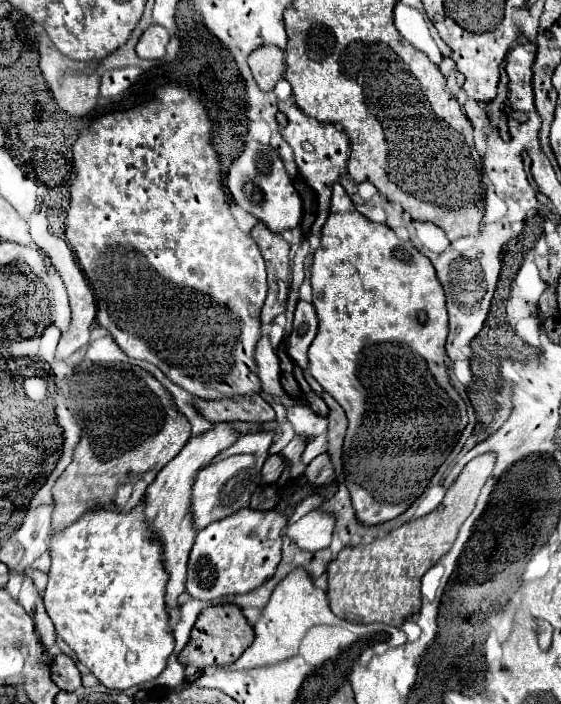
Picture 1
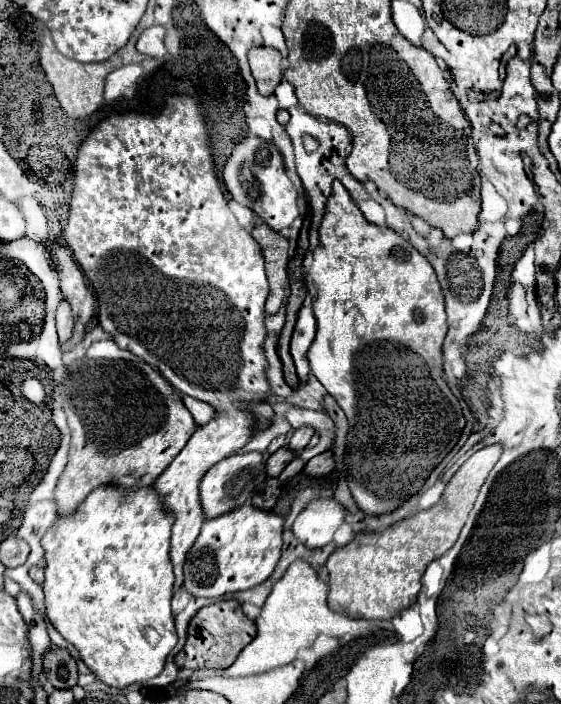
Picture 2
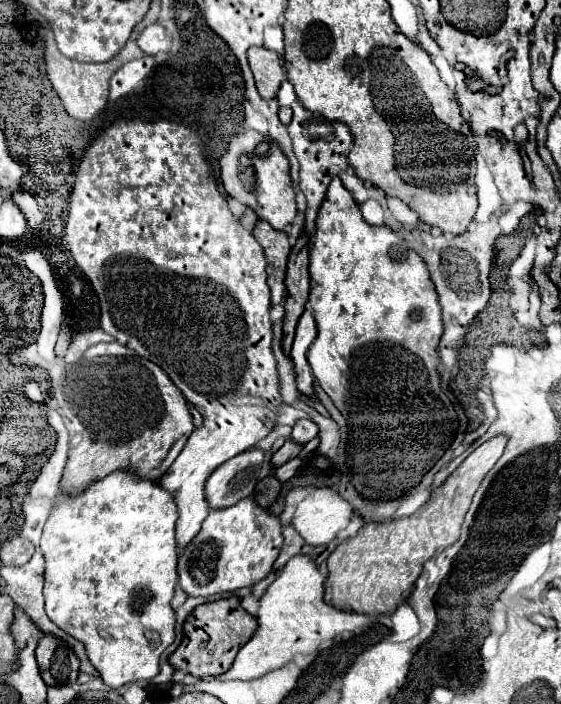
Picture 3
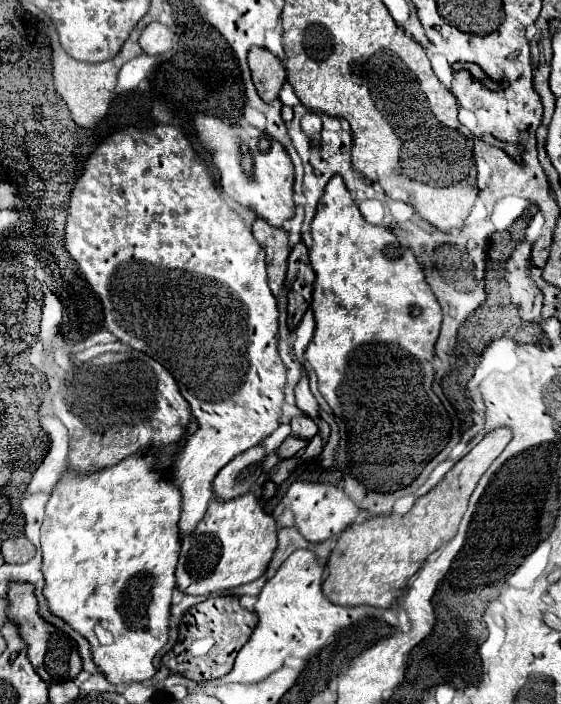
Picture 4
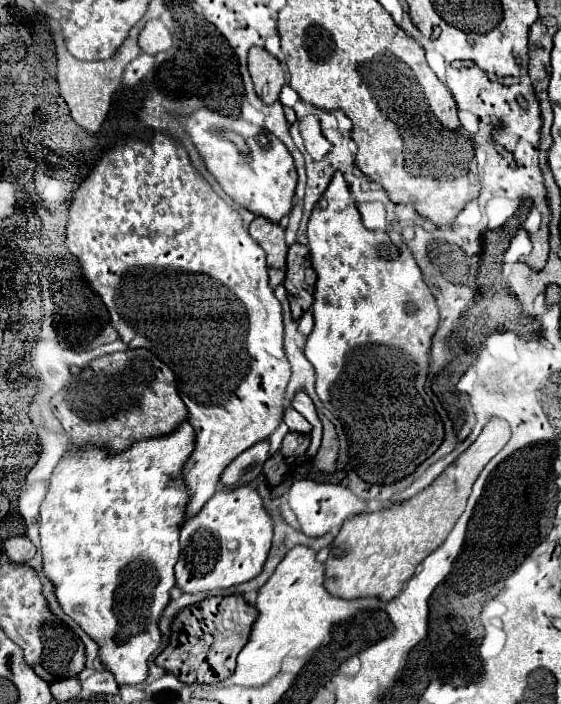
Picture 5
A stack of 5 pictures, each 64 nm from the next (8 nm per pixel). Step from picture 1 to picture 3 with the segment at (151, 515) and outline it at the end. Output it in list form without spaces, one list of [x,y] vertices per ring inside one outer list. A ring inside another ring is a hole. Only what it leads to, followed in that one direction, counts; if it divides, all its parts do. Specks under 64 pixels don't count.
[[[180,116],[178,122],[174,120],[126,120],[118,118],[110,124],[98,124],[98,120],[90,124],[82,124],[82,128],[92,128],[92,142],[86,146],[86,152],[78,164],[78,172],[74,176],[74,186],[70,194],[68,204],[68,218],[64,224],[64,246],[70,250],[72,260],[76,266],[84,272],[84,276],[94,286],[94,292],[100,300],[100,326],[104,332],[112,334],[118,344],[132,348],[138,356],[158,364],[170,380],[176,384],[176,388],[184,394],[188,402],[192,402],[202,414],[204,424],[192,432],[188,438],[184,450],[174,460],[174,464],[168,468],[168,472],[158,480],[158,484],[174,496],[176,508],[178,508],[178,522],[176,522],[176,544],[178,554],[194,540],[194,536],[200,532],[200,526],[204,518],[208,516],[210,508],[206,504],[204,496],[204,482],[222,462],[228,458],[244,452],[246,448],[254,446],[258,440],[262,440],[274,426],[276,426],[276,414],[278,406],[282,404],[280,390],[278,390],[278,374],[276,374],[276,360],[272,356],[272,324],[270,324],[270,288],[266,284],[266,260],[262,246],[254,242],[252,232],[244,230],[240,220],[230,212],[226,198],[220,194],[218,184],[212,176],[212,170],[204,156],[204,142],[198,136],[194,124],[188,120],[188,116]]]

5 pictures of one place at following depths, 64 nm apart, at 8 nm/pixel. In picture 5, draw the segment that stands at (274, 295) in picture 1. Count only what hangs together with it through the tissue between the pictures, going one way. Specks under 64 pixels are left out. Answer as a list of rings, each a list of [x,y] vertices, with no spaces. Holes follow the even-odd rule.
[[[258,216],[252,220],[248,232],[266,252],[270,286],[272,288],[280,286],[286,276],[286,254],[288,254],[288,246],[284,240],[284,228],[280,224],[274,224]]]

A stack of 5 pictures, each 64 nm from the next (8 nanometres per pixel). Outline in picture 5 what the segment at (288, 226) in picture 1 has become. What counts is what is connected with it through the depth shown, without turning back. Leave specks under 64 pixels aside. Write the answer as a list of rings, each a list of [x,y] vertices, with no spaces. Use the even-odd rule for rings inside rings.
[[[208,108],[192,112],[180,118],[186,132],[194,140],[206,168],[220,182],[222,190],[242,208],[248,208],[256,216],[264,216],[270,222],[280,222],[292,210],[292,198],[296,188],[296,168],[290,152],[286,152],[280,140],[274,140],[266,128],[254,126],[242,118],[228,118]],[[232,136],[244,140],[244,150],[232,142]]]

